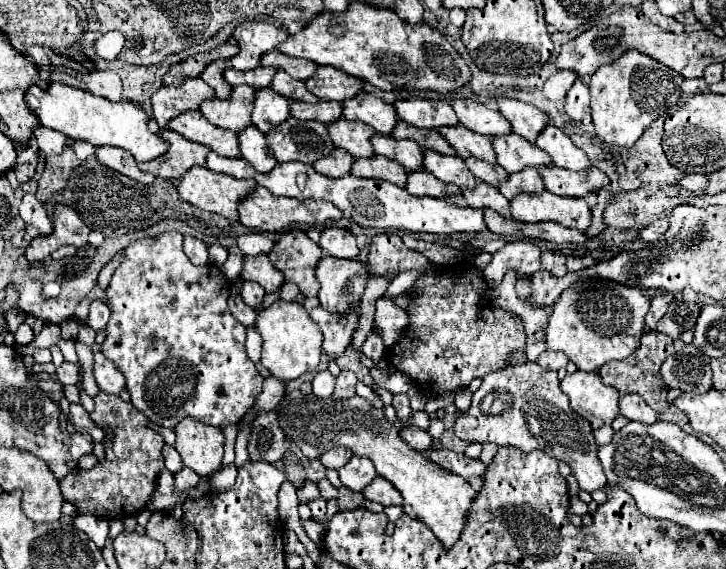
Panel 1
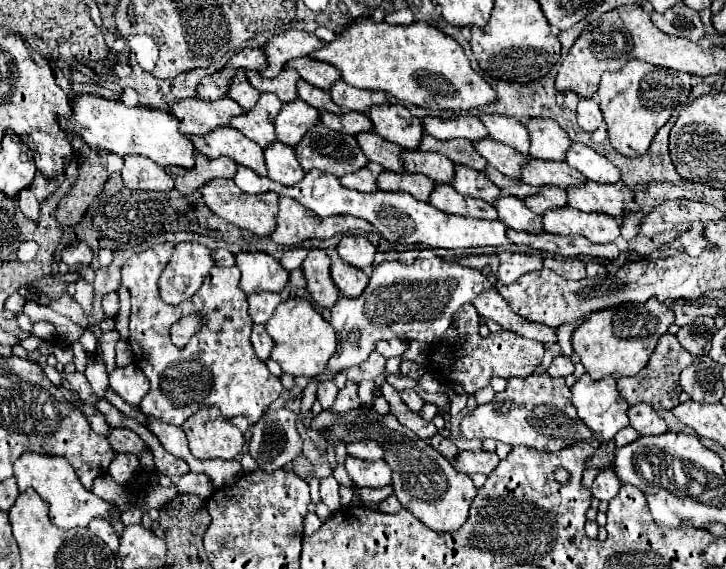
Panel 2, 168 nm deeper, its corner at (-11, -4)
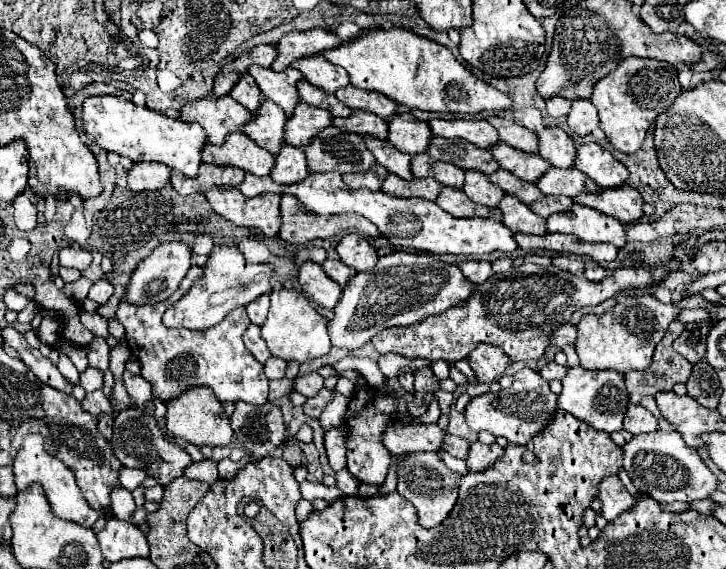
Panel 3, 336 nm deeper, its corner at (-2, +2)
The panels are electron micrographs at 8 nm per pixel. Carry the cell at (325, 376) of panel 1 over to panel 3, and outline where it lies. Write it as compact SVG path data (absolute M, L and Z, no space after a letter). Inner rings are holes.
M308 373L304 377L294 379L294 391L302 393L304 397L314 397L324 385L324 377L320 373Z

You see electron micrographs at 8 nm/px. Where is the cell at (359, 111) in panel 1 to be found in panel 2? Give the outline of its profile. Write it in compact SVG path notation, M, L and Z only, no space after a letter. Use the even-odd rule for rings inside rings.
M381 105L369 113L373 131L383 139L397 143L405 151L419 149L423 139L423 121L413 117L403 105Z

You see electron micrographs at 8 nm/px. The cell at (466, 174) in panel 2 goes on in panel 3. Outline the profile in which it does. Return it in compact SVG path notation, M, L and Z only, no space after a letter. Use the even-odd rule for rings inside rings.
M464 171L464 185L462 191L466 193L466 197L478 205L486 205L486 207L496 207L498 201L502 199L502 189L498 189L498 185L490 183L488 177L484 173L478 171Z

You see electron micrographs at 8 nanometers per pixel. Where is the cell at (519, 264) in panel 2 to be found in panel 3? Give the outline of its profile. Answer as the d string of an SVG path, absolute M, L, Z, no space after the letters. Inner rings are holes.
M462 261L458 263L458 267L462 269L462 273L466 275L468 281L474 281L474 283L484 283L488 281L490 277L494 277L494 271L492 271L492 263L490 261Z

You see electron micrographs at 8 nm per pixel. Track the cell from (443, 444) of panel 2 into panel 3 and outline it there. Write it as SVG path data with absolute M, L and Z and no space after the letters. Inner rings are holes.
M444 435L444 443L440 447L442 451L450 453L452 457L460 457L460 459L466 459L466 453L468 453L468 443L460 437L454 437L454 435Z

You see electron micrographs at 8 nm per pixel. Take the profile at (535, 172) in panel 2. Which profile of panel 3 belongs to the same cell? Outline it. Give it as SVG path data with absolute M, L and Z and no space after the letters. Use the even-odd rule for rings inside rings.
M550 167L536 183L536 187L544 195L566 195L566 197L576 197L578 193L598 193L600 187L594 185L586 173L578 171L576 167L572 169L560 169L560 167Z

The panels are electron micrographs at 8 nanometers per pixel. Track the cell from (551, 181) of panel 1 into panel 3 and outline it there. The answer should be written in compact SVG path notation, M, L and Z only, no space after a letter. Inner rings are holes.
M620 185L614 189L602 189L600 193L580 193L574 203L602 211L604 215L616 217L622 223L638 221L642 217L642 197L630 185Z

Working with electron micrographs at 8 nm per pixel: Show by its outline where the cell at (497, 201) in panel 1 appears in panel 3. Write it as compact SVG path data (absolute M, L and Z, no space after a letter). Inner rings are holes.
M504 195L502 201L498 203L498 209L502 211L502 223L510 231L520 231L520 233L530 233L530 235L542 235L546 233L546 221L532 213L528 205L518 201L514 195Z

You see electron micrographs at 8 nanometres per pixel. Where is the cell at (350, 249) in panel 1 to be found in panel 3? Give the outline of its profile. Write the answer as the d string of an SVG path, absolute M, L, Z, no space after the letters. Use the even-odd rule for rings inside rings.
M360 233L344 235L340 239L340 243L336 245L336 253L348 267L352 267L356 271L372 269L376 265L376 259L378 259L376 249Z

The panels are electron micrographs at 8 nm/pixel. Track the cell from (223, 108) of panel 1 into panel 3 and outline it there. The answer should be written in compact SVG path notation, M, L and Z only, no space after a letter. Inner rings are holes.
M262 99L258 111L254 113L254 119L242 125L242 133L246 133L252 141L256 141L272 155L276 155L284 145L284 121L286 115L278 105L274 105L274 101Z

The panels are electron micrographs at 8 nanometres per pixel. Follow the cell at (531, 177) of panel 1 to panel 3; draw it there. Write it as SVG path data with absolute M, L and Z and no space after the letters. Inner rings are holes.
M546 195L540 201L532 203L530 209L536 215L540 215L540 217L546 219L552 213L564 213L564 211L568 211L572 205L574 205L574 201L570 197L564 197L564 195Z

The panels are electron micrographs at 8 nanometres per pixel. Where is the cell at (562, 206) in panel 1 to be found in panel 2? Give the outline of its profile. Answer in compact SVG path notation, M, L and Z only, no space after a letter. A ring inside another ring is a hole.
M573 207L547 211L547 215L543 215L543 227L547 233L555 235L583 235L591 243L613 243L621 235L617 219L575 211Z

